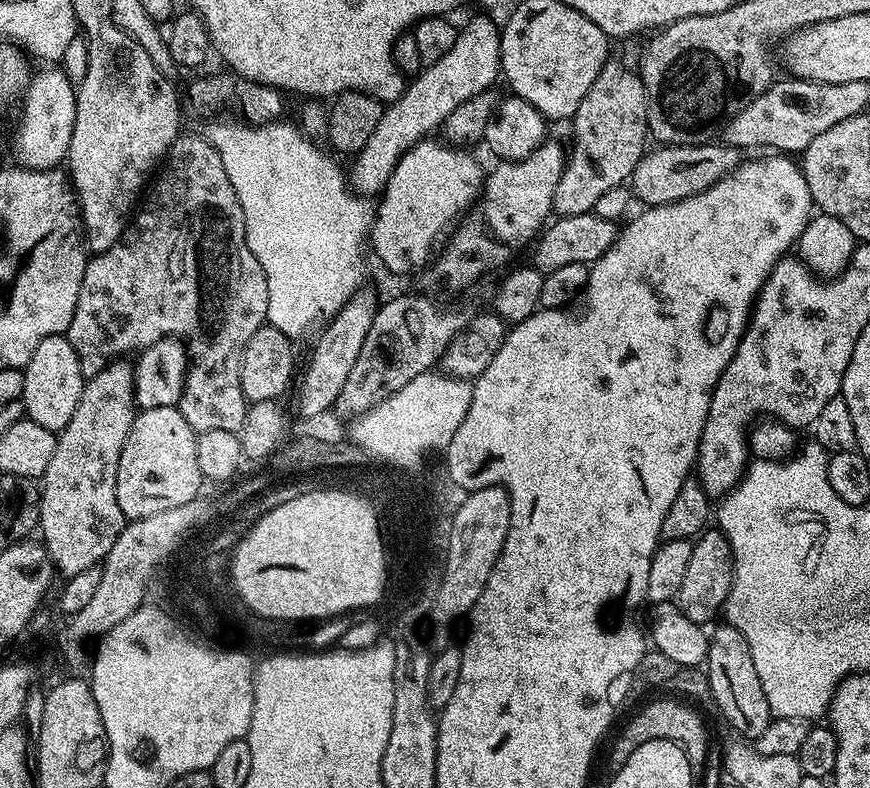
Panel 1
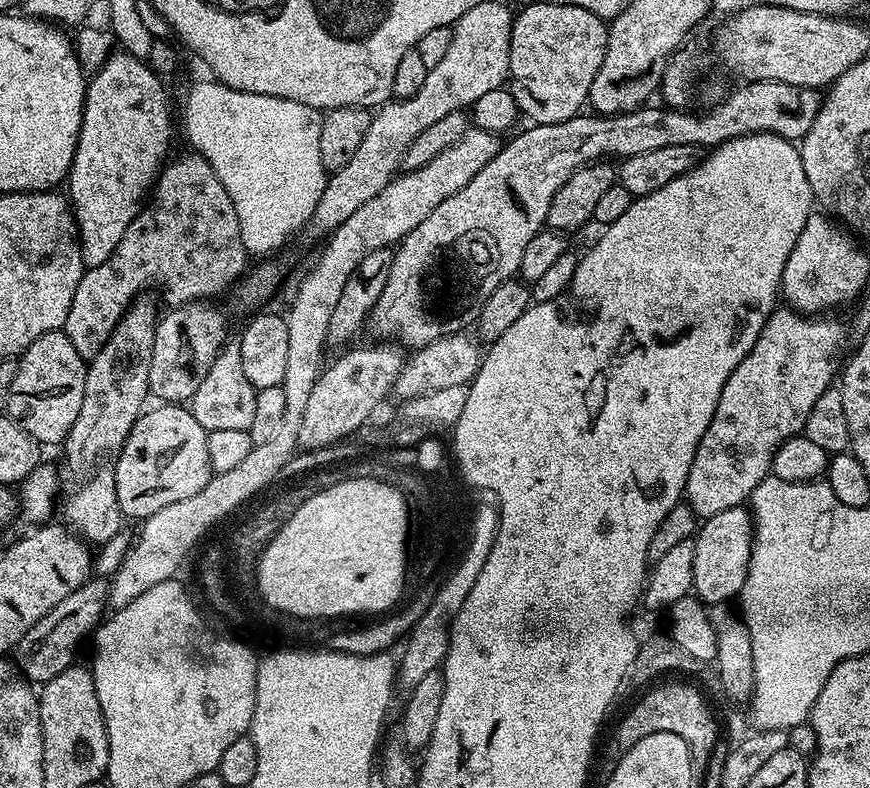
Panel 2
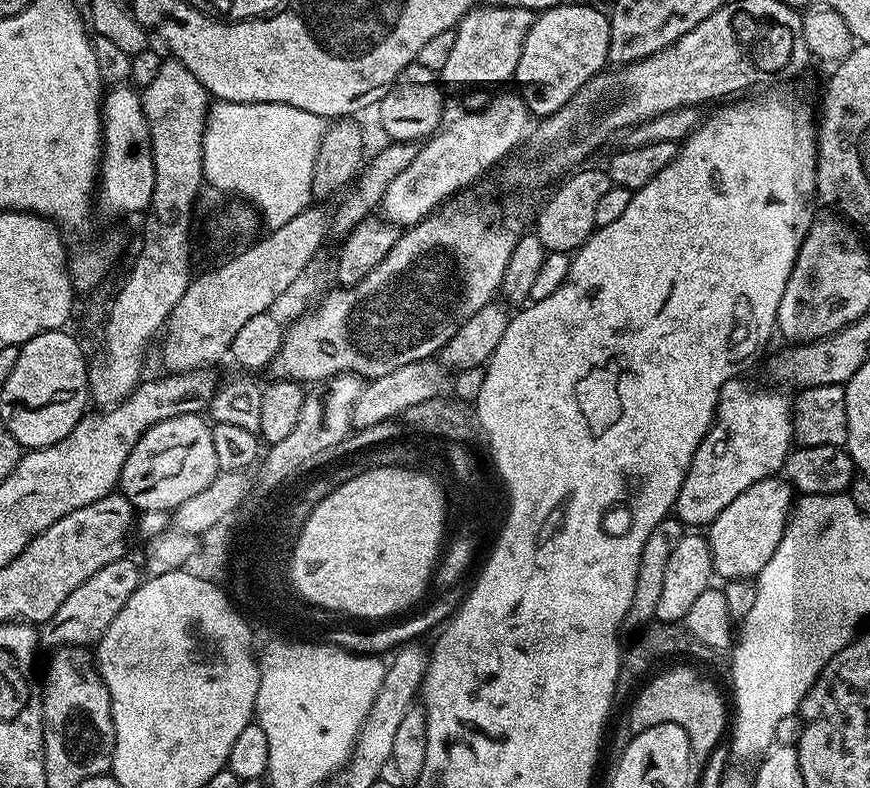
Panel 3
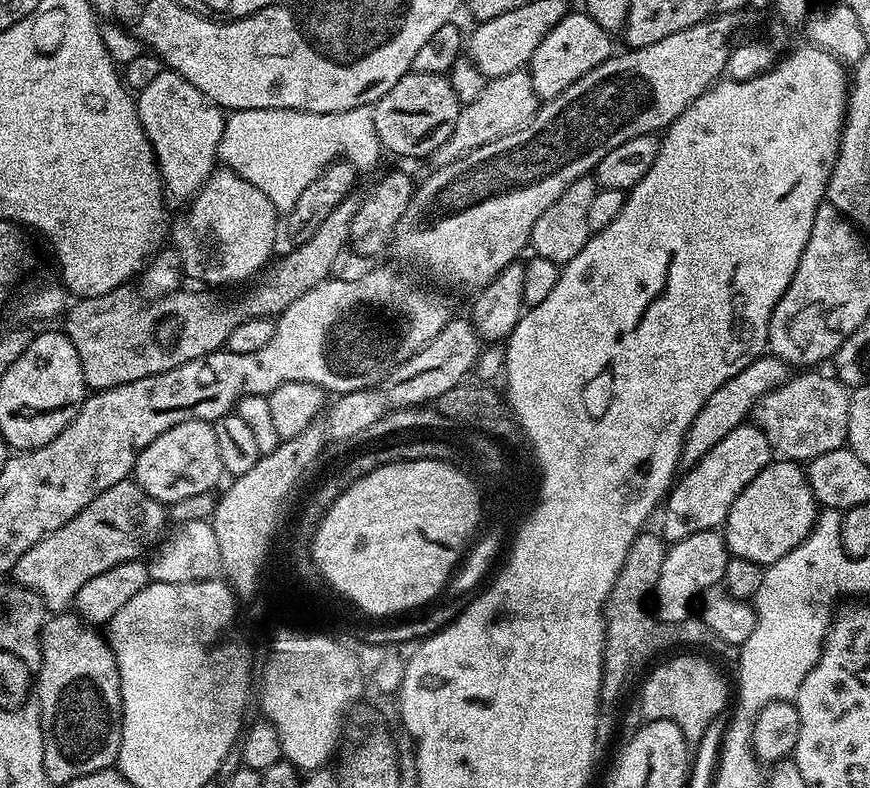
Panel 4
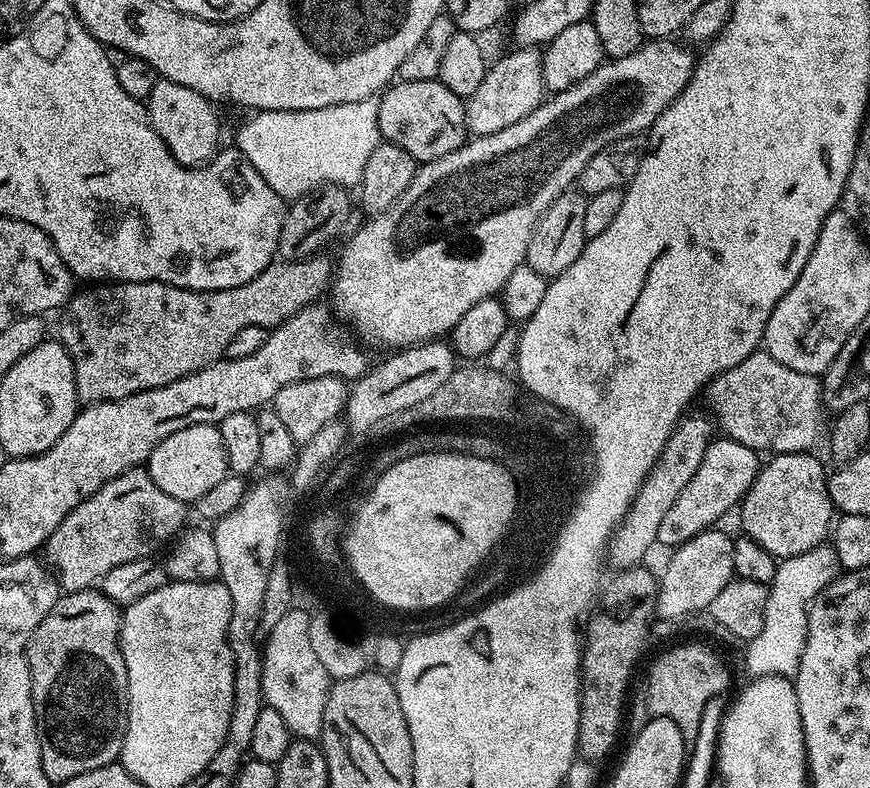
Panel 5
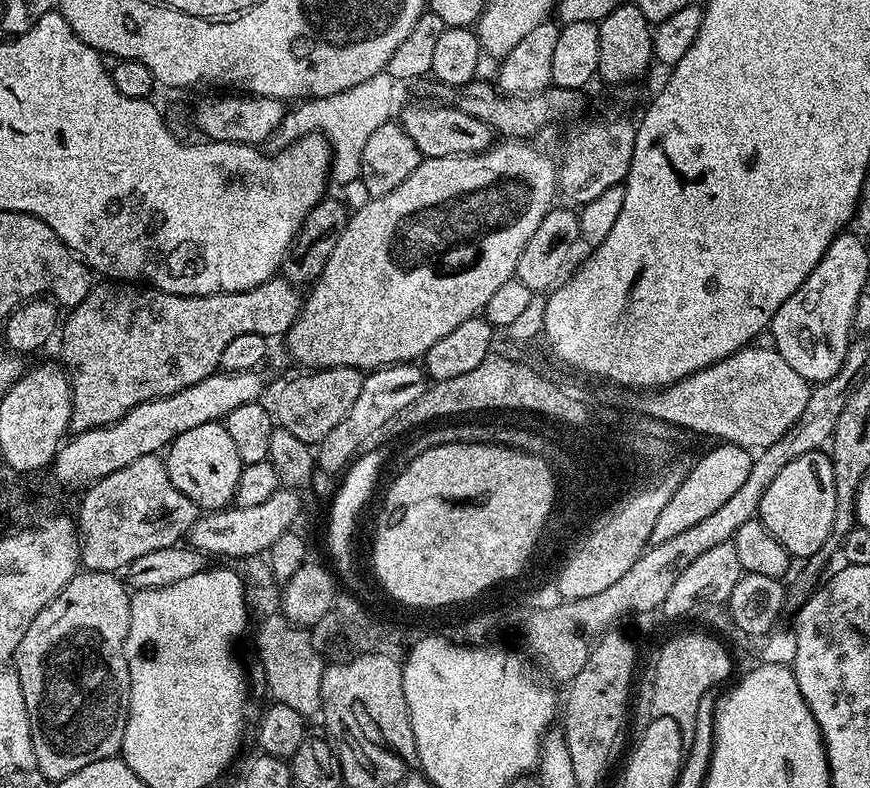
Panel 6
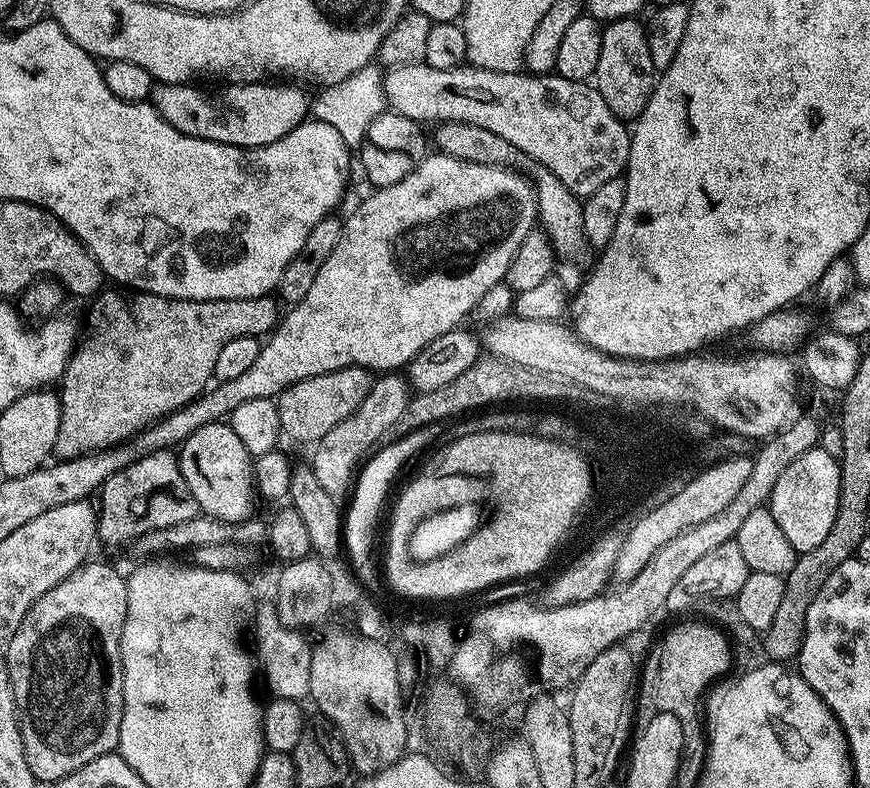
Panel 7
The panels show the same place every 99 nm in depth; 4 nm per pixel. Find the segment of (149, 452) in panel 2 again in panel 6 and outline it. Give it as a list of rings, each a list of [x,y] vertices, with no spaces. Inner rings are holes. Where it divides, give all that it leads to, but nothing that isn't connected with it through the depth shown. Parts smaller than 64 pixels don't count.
[[[223,423],[194,426],[194,430],[178,434],[168,445],[163,462],[170,474],[170,482],[174,482],[186,498],[193,500],[197,509],[225,509],[233,503],[242,465],[238,450]]]

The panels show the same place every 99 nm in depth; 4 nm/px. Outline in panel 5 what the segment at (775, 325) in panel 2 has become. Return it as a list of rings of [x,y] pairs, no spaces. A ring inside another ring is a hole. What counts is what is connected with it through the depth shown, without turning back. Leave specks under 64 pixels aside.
[[[713,439],[706,450],[706,458],[702,458],[702,466],[698,466],[694,478],[686,482],[682,494],[678,494],[674,506],[670,506],[666,518],[662,518],[661,524],[658,525],[659,543],[672,550],[685,544],[690,538],[702,534],[707,528],[719,525],[719,520],[731,508],[733,511],[744,499],[761,467],[762,460],[756,449],[742,446],[742,442],[737,440]]]

